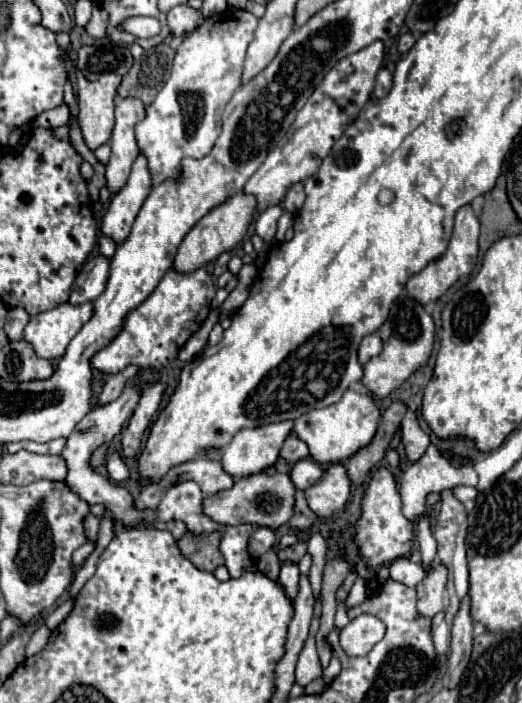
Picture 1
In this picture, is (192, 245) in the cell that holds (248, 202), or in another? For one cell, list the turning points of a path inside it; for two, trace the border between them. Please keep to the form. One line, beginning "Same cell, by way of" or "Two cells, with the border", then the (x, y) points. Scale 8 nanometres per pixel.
Same cell, by way of (216, 217), (199, 228)

